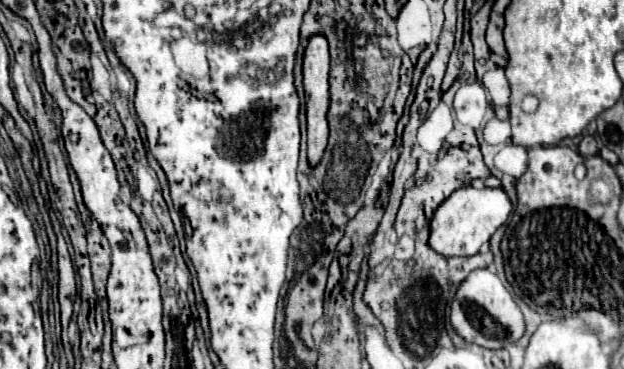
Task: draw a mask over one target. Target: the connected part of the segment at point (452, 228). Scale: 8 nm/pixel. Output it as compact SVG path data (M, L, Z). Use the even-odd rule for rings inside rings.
M465 185L453 191L453 195L435 211L435 217L431 221L429 245L443 257L475 255L479 253L481 245L489 243L491 235L507 221L511 209L513 209L513 203L501 187L475 189L471 185Z

